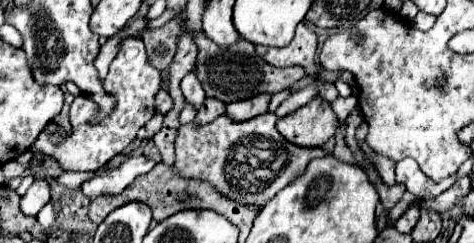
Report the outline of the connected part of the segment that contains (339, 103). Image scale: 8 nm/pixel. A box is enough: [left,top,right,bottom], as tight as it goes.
[331,97,357,121]

